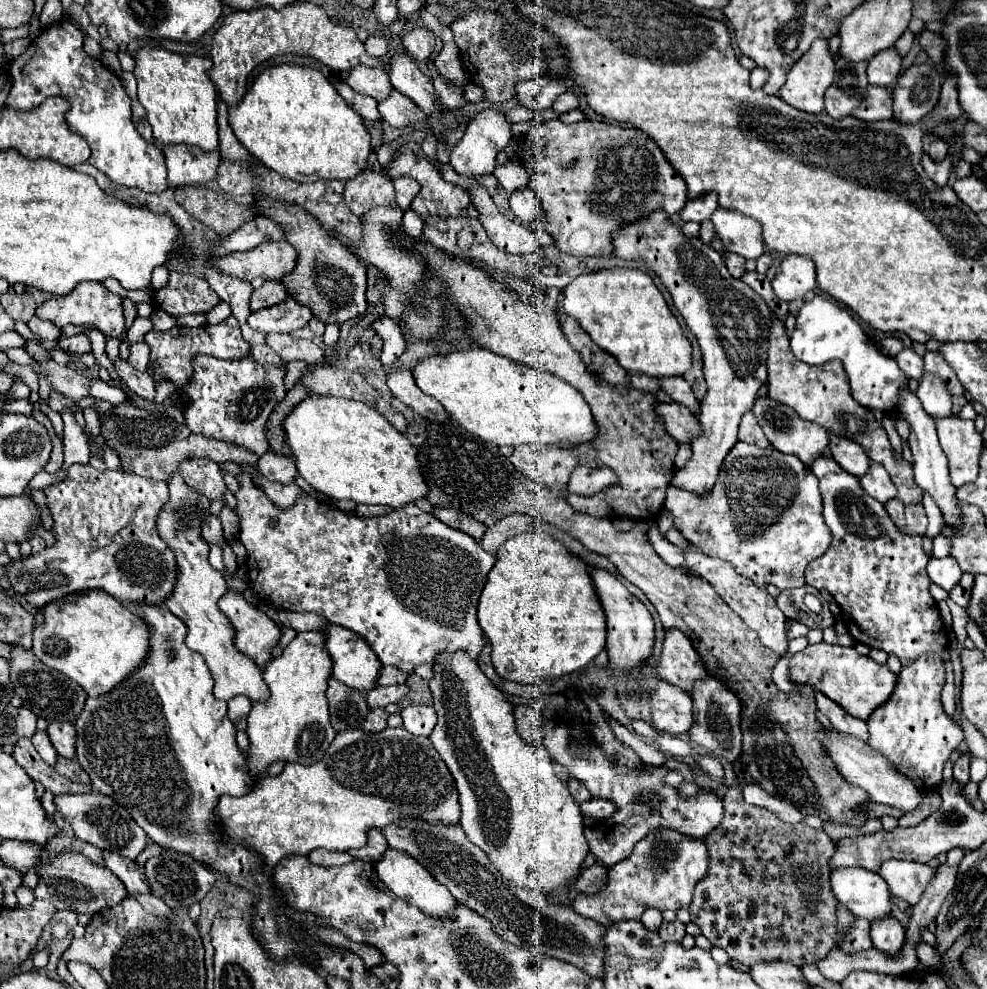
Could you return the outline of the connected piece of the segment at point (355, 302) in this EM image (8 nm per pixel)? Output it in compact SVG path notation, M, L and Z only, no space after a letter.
M255 198L257 204L261 204L261 214L267 218L273 218L281 226L285 226L287 242L297 250L297 266L291 274L287 274L281 282L287 288L289 296L297 302L309 306L323 324L343 324L351 318L361 316L367 310L365 300L365 288L367 288L367 276L365 276L365 264L339 240L333 240L331 234L321 226L317 218L313 218L307 210L303 210L297 204L277 202L269 198Z

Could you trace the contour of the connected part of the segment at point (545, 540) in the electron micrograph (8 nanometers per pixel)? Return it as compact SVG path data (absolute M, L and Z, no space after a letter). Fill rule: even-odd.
M525 532L519 536L509 538L505 544L501 544L501 548L497 550L497 562L489 572L487 584L483 588L483 594L479 598L479 624L483 628L483 632L487 634L489 642L491 642L491 660L493 666L497 670L497 674L505 680L513 680L513 682L523 682L523 684L539 684L545 680L553 680L553 678L561 678L565 674L577 672L581 668L585 668L603 648L605 648L605 612L601 610L601 602L597 602L597 592L593 590L593 582L589 578L589 566L583 558L575 556L571 550L567 550L559 540L555 540L553 536L545 534L545 532Z

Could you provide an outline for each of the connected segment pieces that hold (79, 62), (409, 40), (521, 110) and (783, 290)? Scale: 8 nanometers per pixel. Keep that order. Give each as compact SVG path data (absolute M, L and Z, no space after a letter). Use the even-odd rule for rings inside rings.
M59 22L47 30L43 30L27 48L27 52L11 62L7 66L7 74L13 82L9 98L7 98L7 108L15 110L31 110L39 106L45 98L51 96L61 96L69 102L69 110L65 114L65 122L71 132L83 136L87 144L91 146L91 158L89 164L93 164L97 170L101 170L109 180L117 186L127 186L127 188L139 188L143 192L163 192L167 190L167 168L165 168L165 158L163 152L153 144L145 142L141 134L137 132L133 120L131 120L131 98L123 90L121 80L105 68L99 60L91 58L83 50L83 32L73 24L73 22Z
M413 28L403 36L403 46L415 56L415 60L427 62L435 48L435 36L427 28Z
M517 106L517 108L513 108L513 110L506 112L506 116L508 120L513 122L513 124L515 124L515 122L525 122L525 120L535 118L535 114L533 114L529 108L525 108L525 106Z
M799 254L785 256L773 278L773 292L781 300L791 302L795 298L803 298L813 288L815 288L813 260Z

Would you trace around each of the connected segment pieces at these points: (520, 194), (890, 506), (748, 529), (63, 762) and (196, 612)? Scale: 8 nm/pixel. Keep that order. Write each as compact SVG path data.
M529 186L515 190L509 198L509 206L523 222L531 222L531 224L535 222L535 218L537 218L537 198L535 198L533 190L529 190Z
M893 498L891 502L887 502L887 504L885 504L885 508L887 508L889 516L893 518L893 522L895 522L899 528L903 528L903 526L905 526L905 524L903 524L903 508L905 508L905 504L903 504L901 500Z
M737 442L721 464L715 488L705 498L671 484L667 490L665 508L673 514L677 530L691 544L703 550L703 554L729 562L737 574L753 580L755 586L761 588L767 588L769 584L779 590L805 586L803 572L807 564L825 554L831 544L831 532L821 514L821 494L815 474L807 470L797 456L783 454L775 448L761 450L753 444Z
M59 756L53 768L55 768L59 774L63 774L65 778L73 780L73 782L91 784L89 776L87 776L87 774L85 774L85 770L79 766L79 762L73 762L73 760L69 760L69 758L61 758L61 756Z
M175 472L169 482L169 494L171 500L169 504L165 504L165 510L159 514L157 530L159 536L167 542L167 546L175 552L179 576L177 576L175 590L165 604L187 626L185 644L193 652L199 652L205 658L215 680L215 688L213 688L215 698L231 700L243 694L251 702L265 702L265 698L269 698L269 688L263 682L261 676L263 670L249 656L241 654L235 648L233 624L225 618L225 614L221 614L217 606L219 598L227 592L227 586L223 574L209 564L207 560L209 548L201 538L201 518L205 518L205 512L209 512L211 502L205 496L191 490L179 472Z

